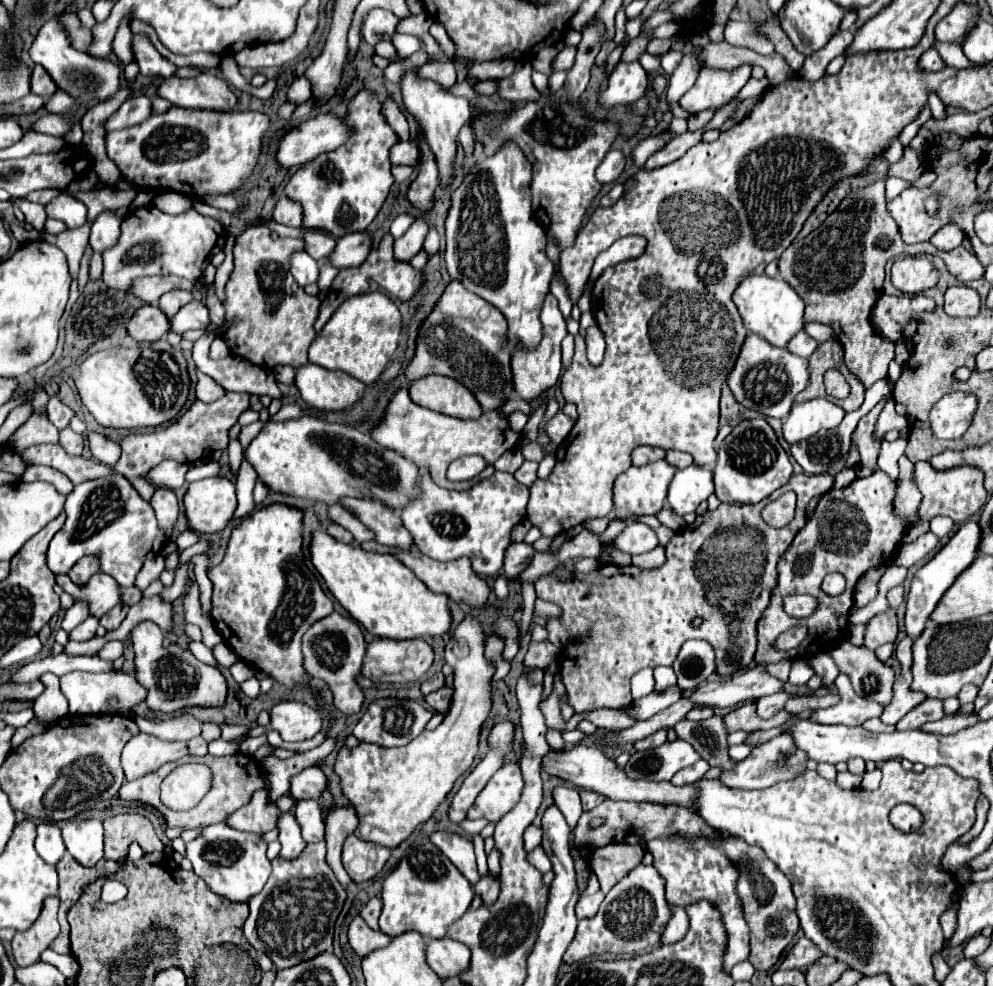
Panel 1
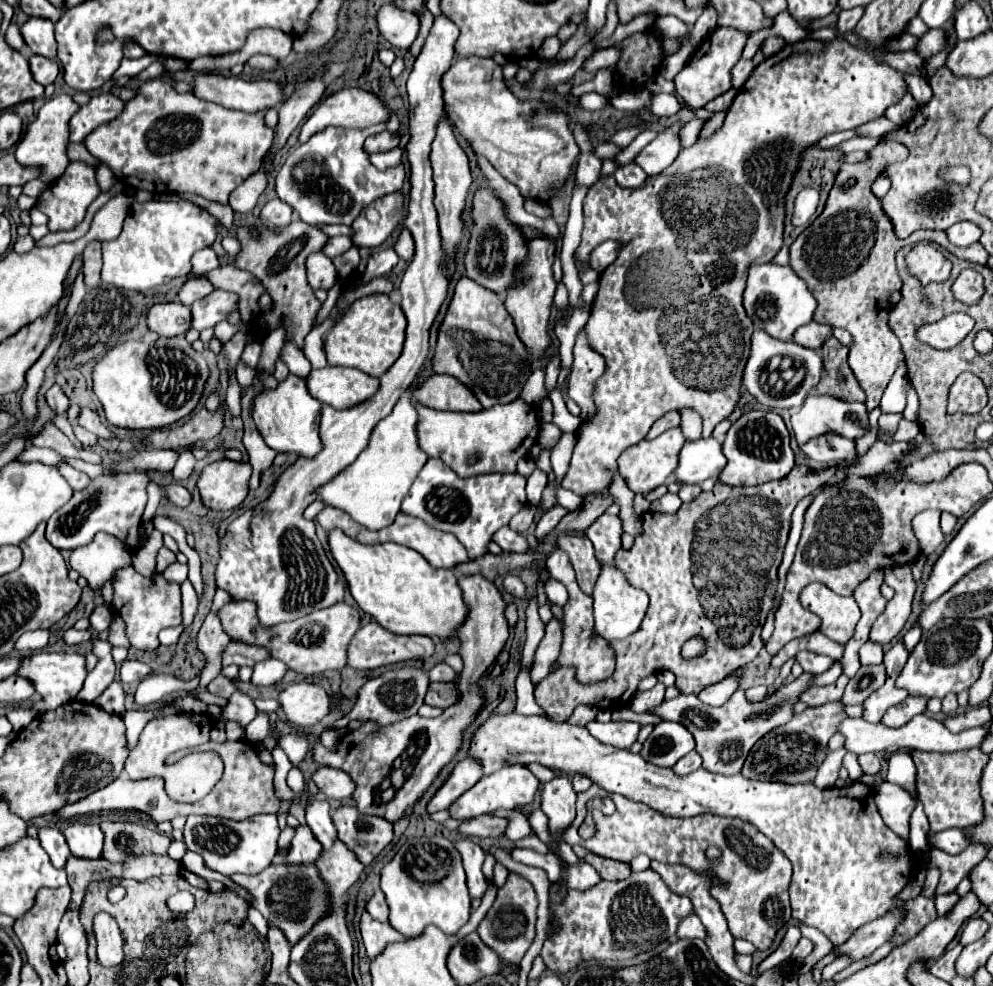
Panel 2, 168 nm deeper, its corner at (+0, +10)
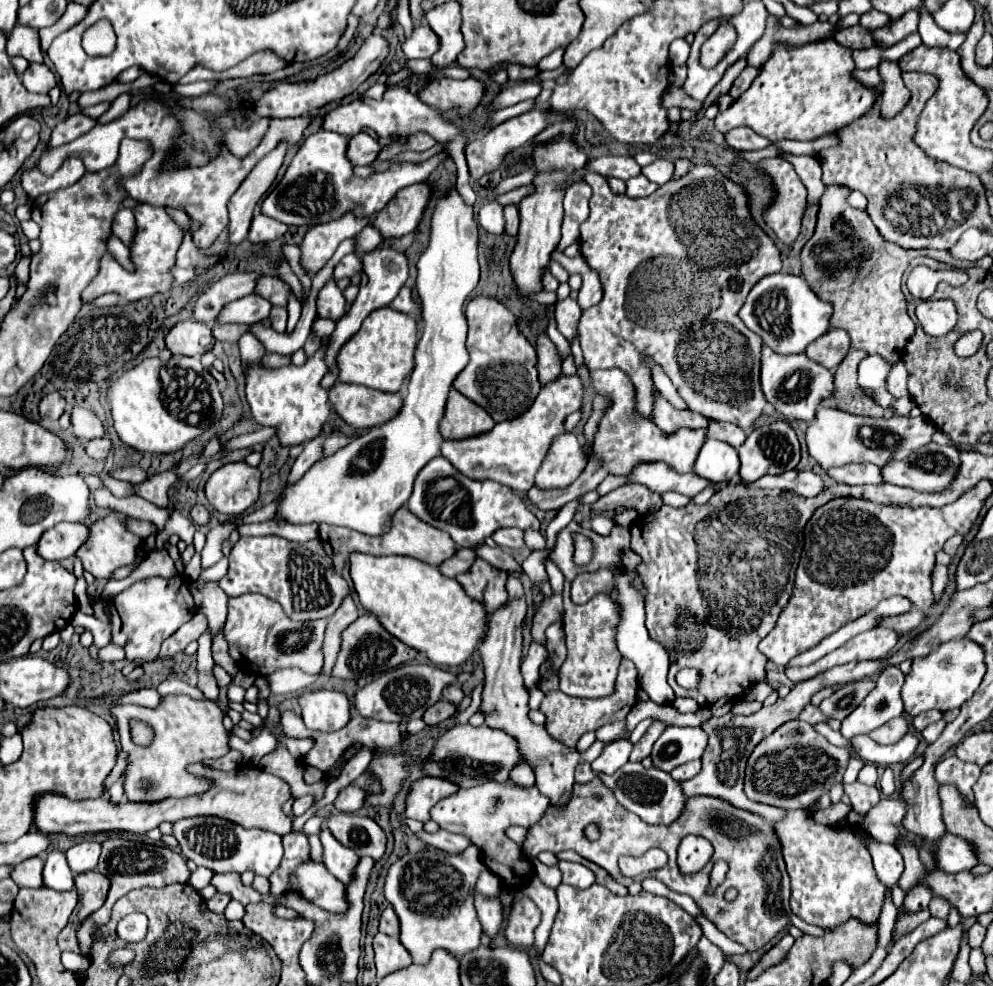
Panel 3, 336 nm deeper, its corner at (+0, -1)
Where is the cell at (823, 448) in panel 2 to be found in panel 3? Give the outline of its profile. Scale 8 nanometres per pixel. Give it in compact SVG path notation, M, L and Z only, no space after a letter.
M852 463L846 467L828 469L828 475L844 485L880 485L884 483L882 471L870 463Z

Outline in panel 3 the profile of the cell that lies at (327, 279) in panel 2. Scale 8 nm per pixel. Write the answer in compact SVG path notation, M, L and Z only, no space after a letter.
M328 281L318 295L318 317L332 321L342 319L346 313L346 299L334 281Z

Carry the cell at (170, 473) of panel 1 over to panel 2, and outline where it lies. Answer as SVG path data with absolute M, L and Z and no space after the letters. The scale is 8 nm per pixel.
M153 450L137 452L130 458L122 458L112 464L116 472L148 472L156 470L163 473L171 473L179 454L172 450Z

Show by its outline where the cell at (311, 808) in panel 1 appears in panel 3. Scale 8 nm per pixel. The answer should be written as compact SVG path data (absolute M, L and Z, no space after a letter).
M324 829L320 833L320 841L324 845L324 865L326 865L326 869L338 881L348 885L354 879L354 869L356 869L356 863L360 861L360 857L354 851L350 851L348 847L344 847L342 843L338 843L328 829Z

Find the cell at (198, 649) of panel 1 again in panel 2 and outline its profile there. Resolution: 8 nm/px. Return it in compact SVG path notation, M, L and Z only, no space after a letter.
M174 562L170 564L166 570L164 570L164 580L170 582L170 584L182 584L188 576L188 566L186 564L180 564L180 562Z

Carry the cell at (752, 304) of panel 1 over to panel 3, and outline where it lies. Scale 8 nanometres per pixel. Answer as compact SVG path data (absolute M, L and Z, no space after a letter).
M774 273L766 275L752 287L740 311L740 317L756 335L762 337L764 345L768 345L776 353L790 355L804 353L808 343L812 343L830 329L832 305L828 301L820 301L804 277Z

